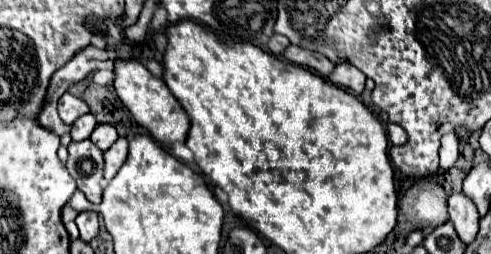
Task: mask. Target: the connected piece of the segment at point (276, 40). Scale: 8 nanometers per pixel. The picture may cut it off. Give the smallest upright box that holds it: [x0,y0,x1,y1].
[268,33,290,57]

